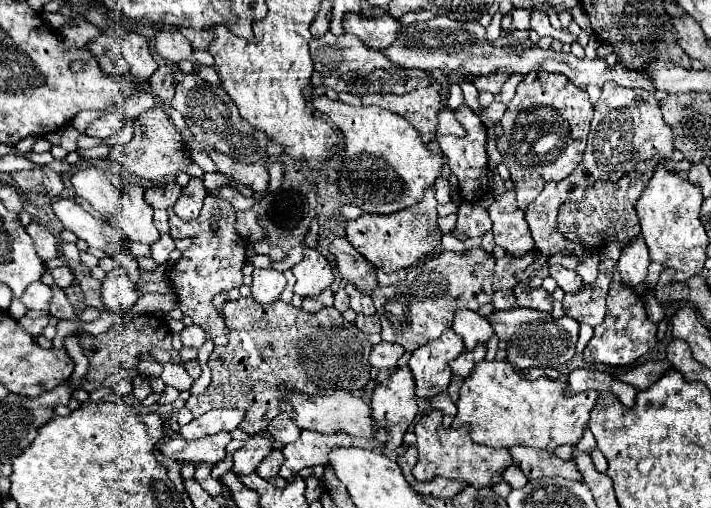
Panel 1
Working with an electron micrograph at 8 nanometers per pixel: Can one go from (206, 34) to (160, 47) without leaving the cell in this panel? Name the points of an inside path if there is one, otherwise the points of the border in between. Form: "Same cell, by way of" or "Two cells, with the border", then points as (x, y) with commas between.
Two cells, with the border (176, 28), (177, 30), (180, 30), (190, 40), (193, 49)

